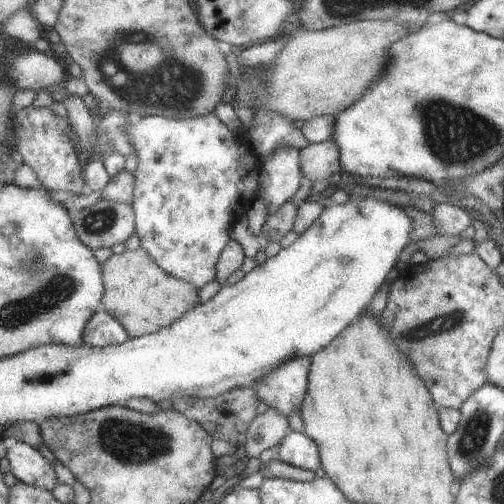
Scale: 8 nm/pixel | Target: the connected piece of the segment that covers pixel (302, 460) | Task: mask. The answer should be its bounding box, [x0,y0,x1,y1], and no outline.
[278,432,321,472]

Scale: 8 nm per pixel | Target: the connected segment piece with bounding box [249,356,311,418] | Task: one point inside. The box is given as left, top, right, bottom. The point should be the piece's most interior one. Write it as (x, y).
(284, 389)

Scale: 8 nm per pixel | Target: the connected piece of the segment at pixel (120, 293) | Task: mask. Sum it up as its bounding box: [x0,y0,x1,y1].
[98,247,199,337]

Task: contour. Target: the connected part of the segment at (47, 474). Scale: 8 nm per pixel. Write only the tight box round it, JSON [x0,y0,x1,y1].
[5,441,59,492]

